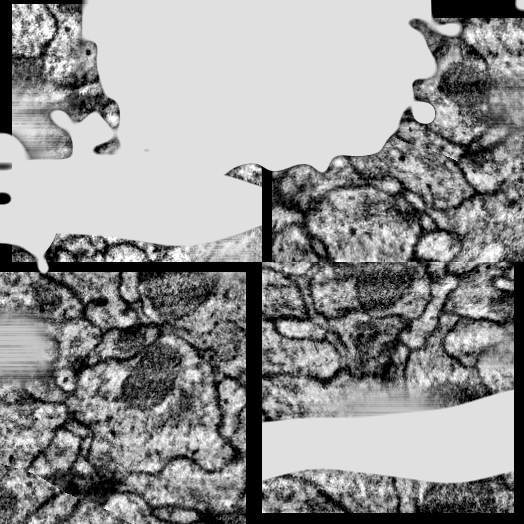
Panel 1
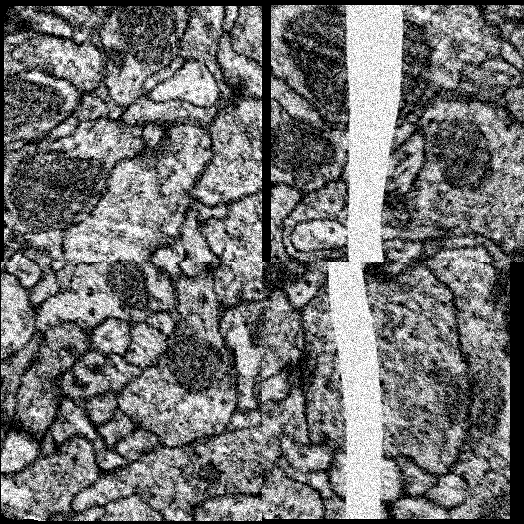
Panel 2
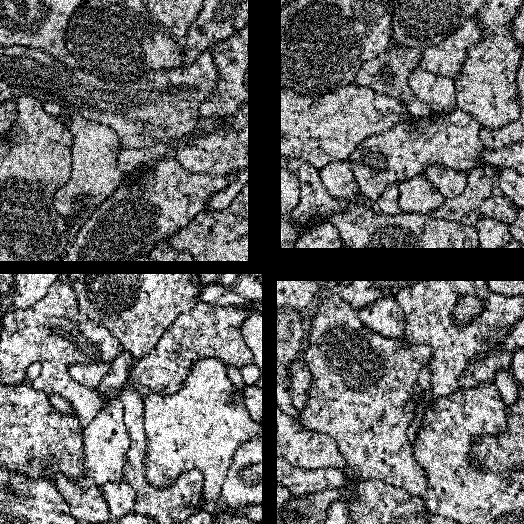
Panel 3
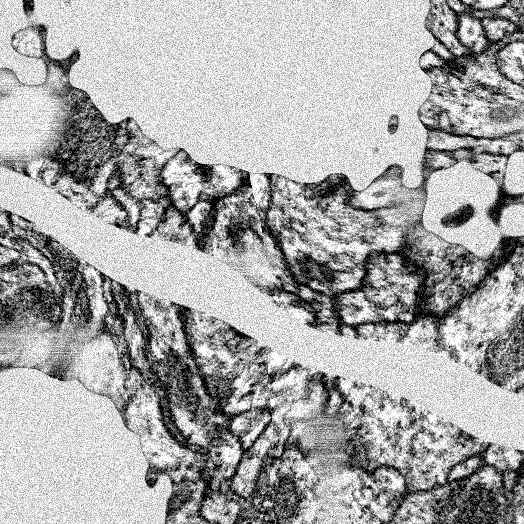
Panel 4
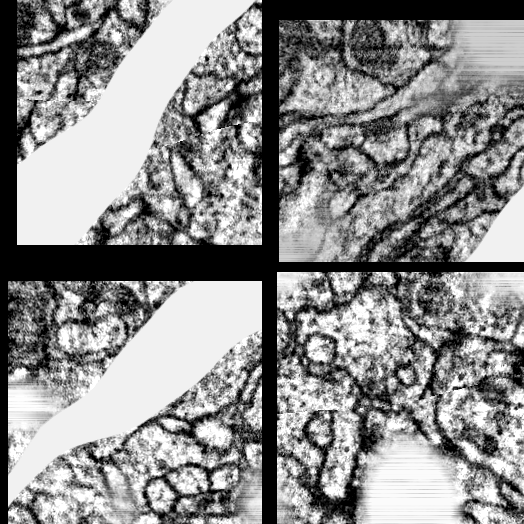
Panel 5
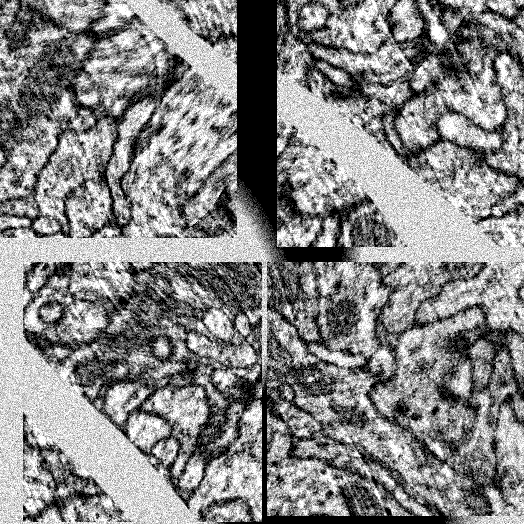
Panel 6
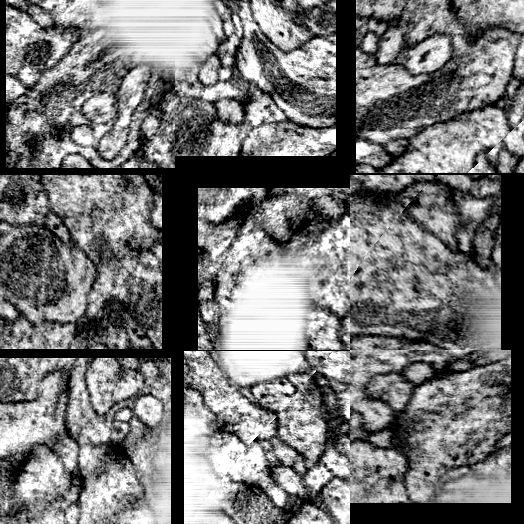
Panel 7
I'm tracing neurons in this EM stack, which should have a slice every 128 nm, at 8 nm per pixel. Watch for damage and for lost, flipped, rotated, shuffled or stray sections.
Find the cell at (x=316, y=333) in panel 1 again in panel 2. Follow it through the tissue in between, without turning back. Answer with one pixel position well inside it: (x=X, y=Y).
(x=154, y=133)

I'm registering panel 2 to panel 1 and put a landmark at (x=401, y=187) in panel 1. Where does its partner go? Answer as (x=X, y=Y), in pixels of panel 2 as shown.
(x=286, y=473)

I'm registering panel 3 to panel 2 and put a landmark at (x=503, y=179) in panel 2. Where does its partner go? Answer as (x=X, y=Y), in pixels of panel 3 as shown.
(x=349, y=405)

